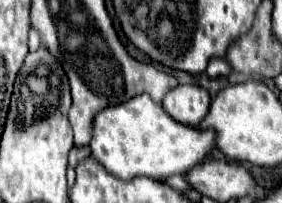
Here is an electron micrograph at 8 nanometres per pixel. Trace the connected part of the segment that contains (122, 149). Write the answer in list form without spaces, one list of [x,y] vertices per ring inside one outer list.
[[[138,95],[120,105],[104,107],[92,121],[92,157],[120,179],[134,179],[140,175],[152,179],[176,173],[184,175],[188,169],[198,165],[212,151],[212,147],[212,131],[196,131],[194,127],[176,123],[158,103],[150,99],[150,95]]]

